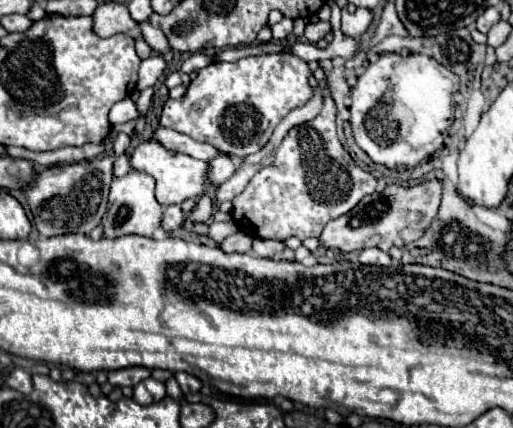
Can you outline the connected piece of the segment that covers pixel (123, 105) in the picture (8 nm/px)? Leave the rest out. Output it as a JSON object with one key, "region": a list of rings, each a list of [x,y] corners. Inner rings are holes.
{"region":[[[125,98],[121,102],[117,102],[111,112],[109,112],[109,122],[113,126],[119,126],[119,124],[125,124],[129,120],[135,120],[139,114],[137,114],[137,108],[135,108],[135,102],[131,98]]]}

